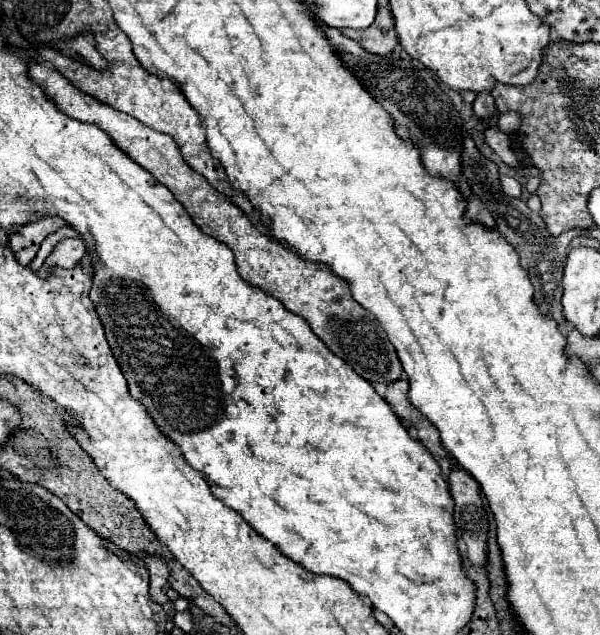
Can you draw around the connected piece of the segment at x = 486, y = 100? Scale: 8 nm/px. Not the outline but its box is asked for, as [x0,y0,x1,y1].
[472,91,496,119]

